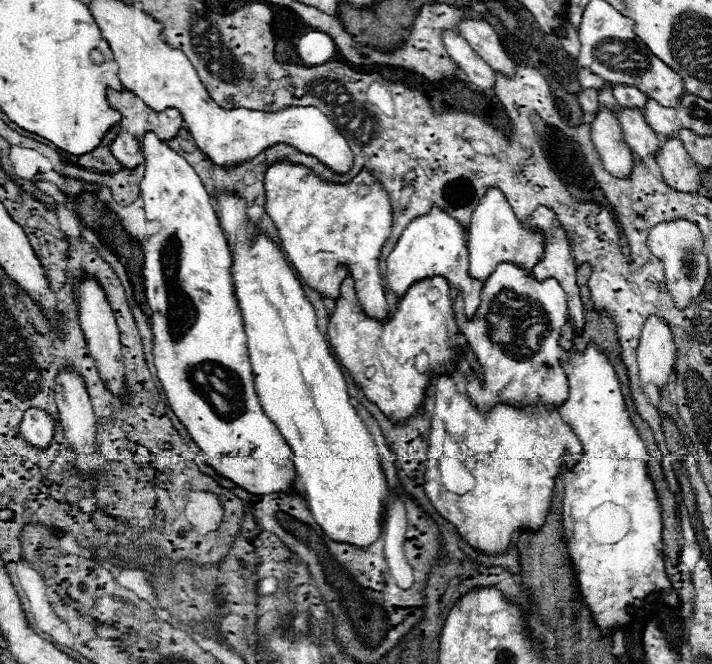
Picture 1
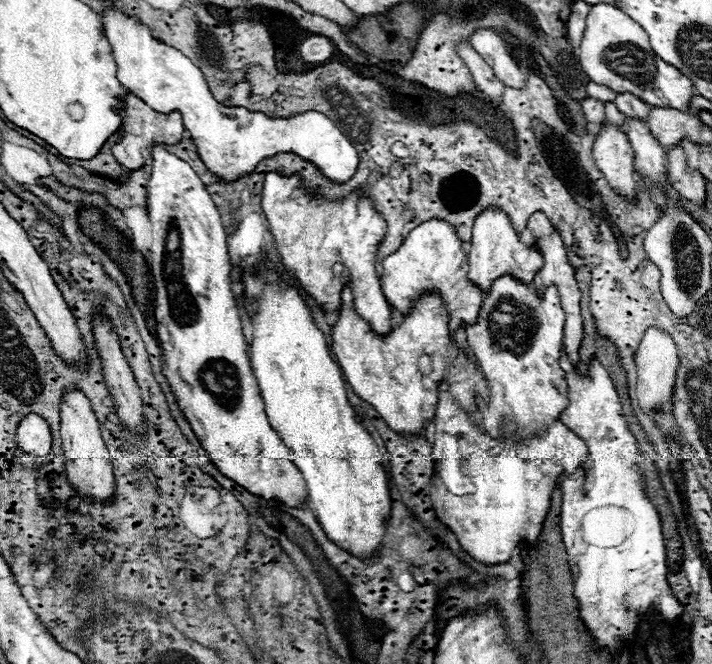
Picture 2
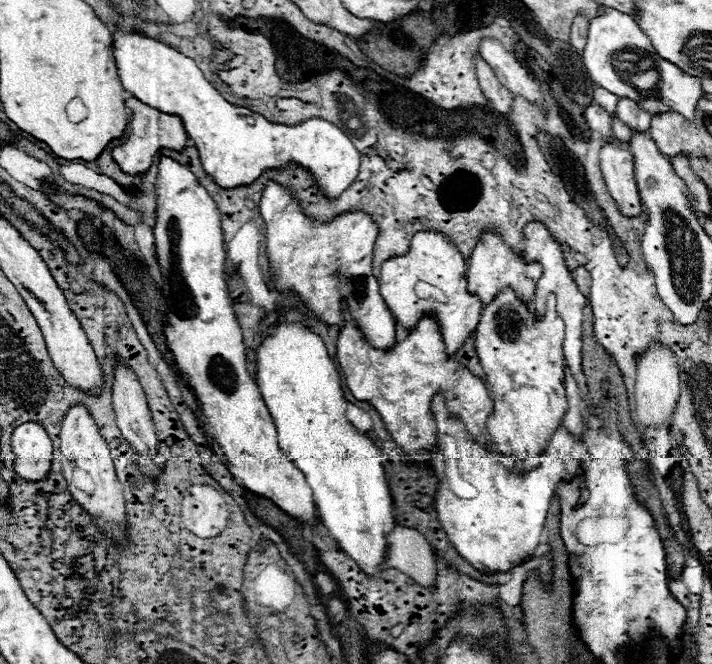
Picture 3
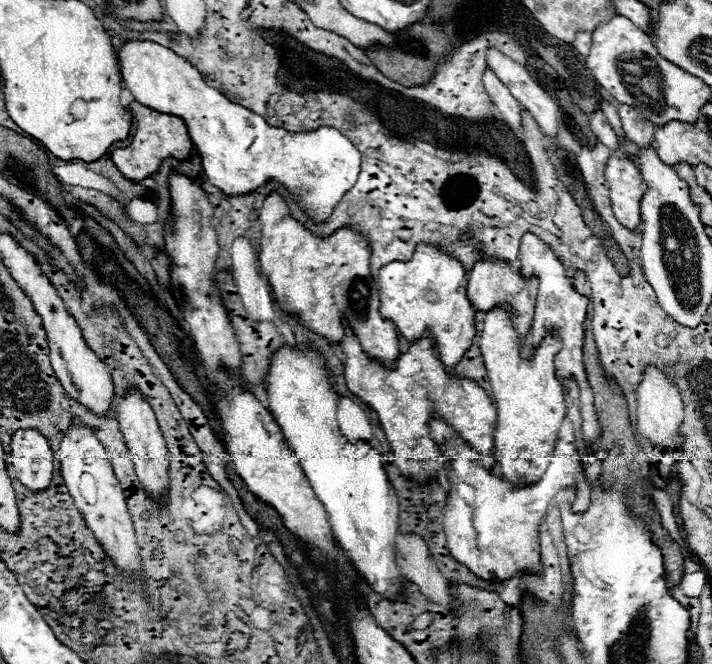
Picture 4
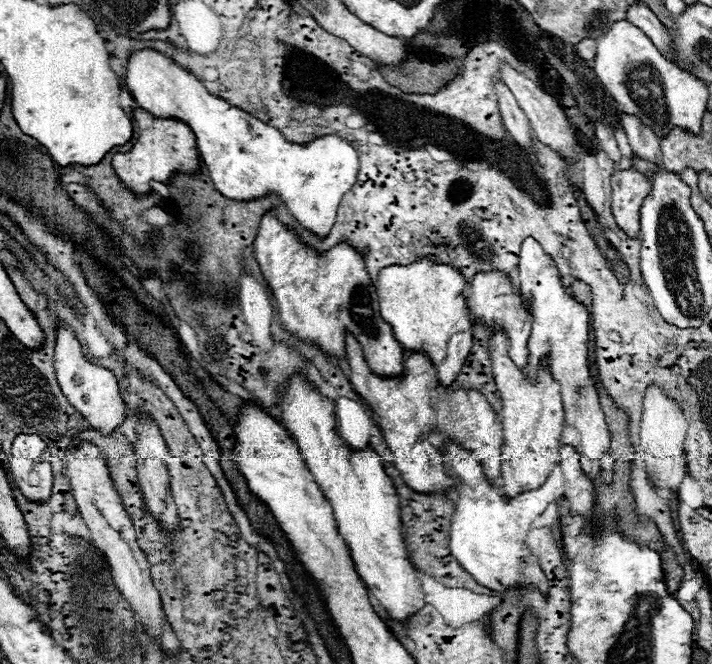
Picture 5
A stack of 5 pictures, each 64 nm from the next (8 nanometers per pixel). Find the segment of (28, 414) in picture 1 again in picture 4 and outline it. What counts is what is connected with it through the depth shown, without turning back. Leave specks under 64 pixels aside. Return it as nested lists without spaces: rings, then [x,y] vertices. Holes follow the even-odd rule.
[[[20,428],[12,434],[10,462],[16,478],[32,490],[48,488],[52,480],[52,450],[48,440],[32,428]]]

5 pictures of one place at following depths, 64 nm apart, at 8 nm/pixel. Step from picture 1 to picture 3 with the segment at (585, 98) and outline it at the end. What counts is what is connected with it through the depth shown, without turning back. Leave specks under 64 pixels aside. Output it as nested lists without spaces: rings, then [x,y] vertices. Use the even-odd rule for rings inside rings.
[[[590,104],[584,108],[584,118],[588,122],[588,126],[596,132],[602,134],[602,138],[610,138],[612,136],[612,128],[610,128],[610,116],[608,112],[598,106],[598,104]]]

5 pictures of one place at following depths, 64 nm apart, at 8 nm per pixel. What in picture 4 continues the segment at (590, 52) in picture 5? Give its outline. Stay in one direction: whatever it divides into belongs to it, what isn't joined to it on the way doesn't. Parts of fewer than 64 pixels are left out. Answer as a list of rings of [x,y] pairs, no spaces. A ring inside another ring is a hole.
[[[576,32],[576,38],[574,38],[572,46],[574,46],[580,54],[588,56],[588,52],[590,52],[590,44],[592,44],[592,38],[590,38],[588,32]]]

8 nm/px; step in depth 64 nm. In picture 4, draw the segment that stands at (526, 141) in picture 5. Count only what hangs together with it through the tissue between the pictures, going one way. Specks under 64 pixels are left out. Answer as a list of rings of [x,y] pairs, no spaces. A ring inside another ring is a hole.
[[[486,68],[482,74],[482,84],[488,92],[488,96],[494,102],[494,108],[498,110],[498,118],[502,118],[510,128],[518,128],[520,126],[520,106],[518,100],[510,94],[510,90],[498,80],[498,76]]]

